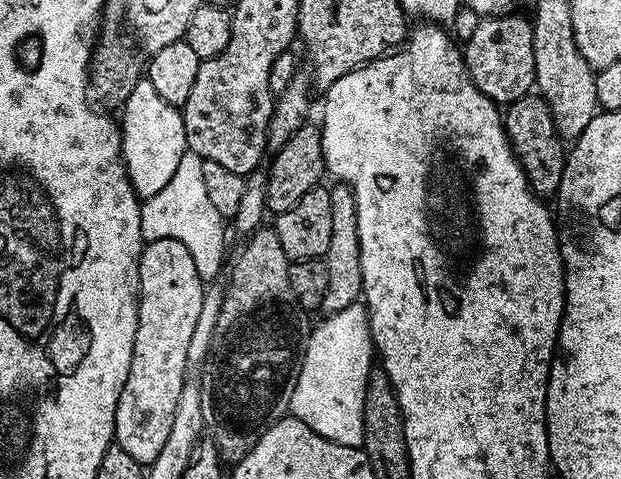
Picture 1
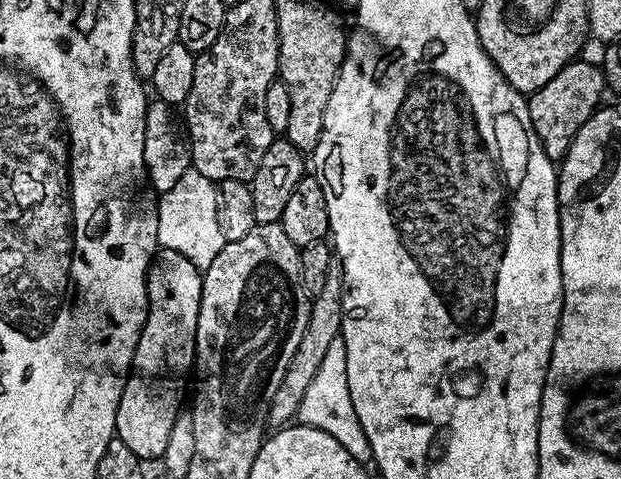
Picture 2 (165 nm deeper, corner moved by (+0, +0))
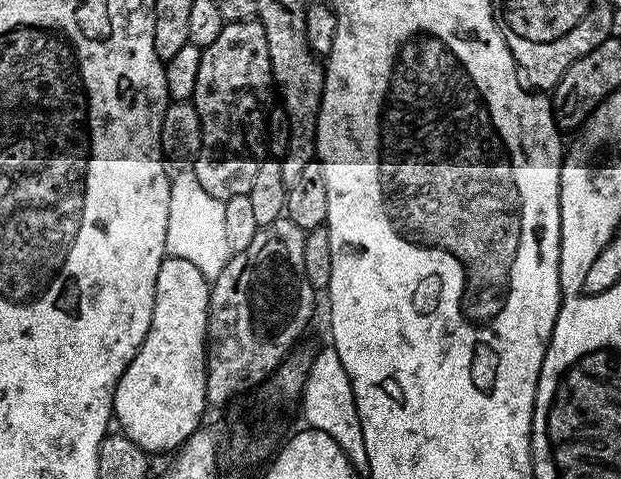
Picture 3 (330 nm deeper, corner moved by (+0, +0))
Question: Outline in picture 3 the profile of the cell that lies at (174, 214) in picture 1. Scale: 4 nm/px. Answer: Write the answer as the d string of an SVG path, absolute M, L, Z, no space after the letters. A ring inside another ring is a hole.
M195 171L175 173L170 186L170 222L166 226L166 253L174 258L186 258L202 270L210 282L222 274L226 262L232 256L229 239L226 238L225 201L213 198L202 190Z

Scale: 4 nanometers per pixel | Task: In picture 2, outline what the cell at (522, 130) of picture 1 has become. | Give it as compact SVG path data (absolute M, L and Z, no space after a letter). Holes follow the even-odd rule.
M573 59L562 70L558 70L558 74L554 74L554 78L546 82L546 86L542 86L527 97L530 122L534 122L538 142L542 142L542 150L546 150L546 154L553 162L563 160L570 150L570 142L574 142L574 134L582 130L584 123L594 115L605 99L603 67L599 63L591 64L584 59Z

